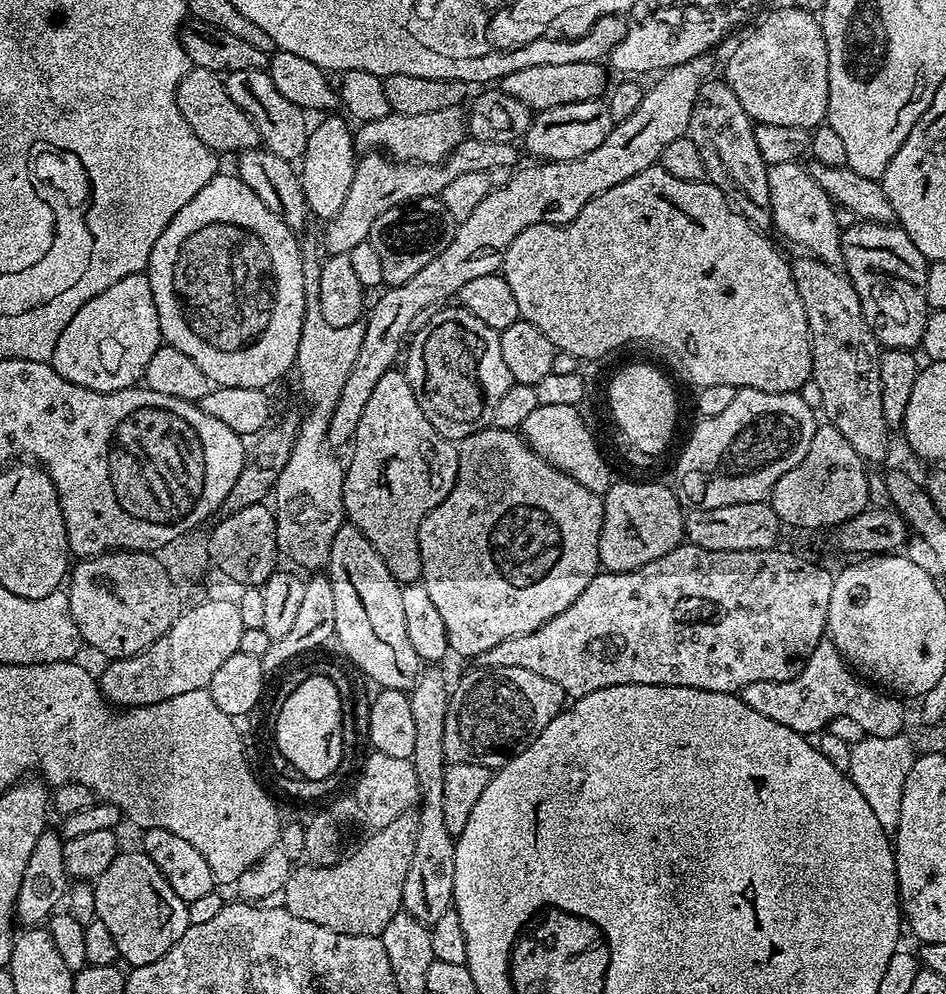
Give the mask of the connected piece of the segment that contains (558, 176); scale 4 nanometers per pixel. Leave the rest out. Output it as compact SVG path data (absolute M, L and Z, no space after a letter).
M712 54L699 56L661 71L655 77L656 85L649 87L642 102L638 102L638 110L634 110L626 122L613 124L606 142L602 142L598 150L573 160L532 162L529 168L521 167L513 171L509 175L513 176L501 188L500 185L493 187L486 198L474 206L470 218L457 223L450 246L446 246L446 250L442 250L434 262L422 266L422 270L418 270L410 282L393 284L379 293L381 296L377 298L372 313L370 308L368 318L366 316L365 341L329 422L329 445L347 445L355 437L358 422L362 422L362 410L366 410L366 402L370 402L374 386L378 386L382 374L397 367L402 356L400 339L409 335L419 312L427 308L435 309L444 302L439 300L447 296L455 297L462 286L466 286L466 282L473 278L482 278L482 274L491 272L499 273L504 262L504 251L510 242L514 242L514 238L518 238L518 234L522 234L522 230L535 224L569 224L578 218L582 206L586 206L586 202L598 194L626 182L626 178L634 178L634 174L642 174L642 170L659 165L662 150L666 150L674 138L687 133L690 110L694 110L694 98L698 98L698 90L713 75L712 67L716 64L714 57Z

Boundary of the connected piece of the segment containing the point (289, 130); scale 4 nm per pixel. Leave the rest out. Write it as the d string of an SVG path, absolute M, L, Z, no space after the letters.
M265 69L258 70L234 70L223 77L226 86L226 94L250 118L254 126L259 143L268 151L278 154L278 158L299 161L306 150L310 123L306 117L305 109L294 106L287 98L282 98L274 87L274 82L268 77Z

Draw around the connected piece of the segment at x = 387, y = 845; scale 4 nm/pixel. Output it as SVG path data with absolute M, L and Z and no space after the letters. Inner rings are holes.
M415 811L406 812L394 818L394 822L390 822L390 826L375 829L368 837L357 846L356 852L345 855L337 862L325 868L315 866L296 866L293 867L290 878L286 878L284 890L282 893L283 907L287 908L290 914L294 914L294 918L302 918L306 922L314 922L314 926L325 928L326 930L334 930L338 934L358 934L359 936L380 936L382 930L386 930L386 926L390 923L390 918L394 918L394 914L402 911L402 882L406 882L406 870L410 870L410 858L414 858L414 842L418 838L418 822L416 821L417 813Z

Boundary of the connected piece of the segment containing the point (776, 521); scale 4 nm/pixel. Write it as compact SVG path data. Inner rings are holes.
M742 502L717 508L696 508L684 518L687 543L702 546L702 550L766 550L777 547L782 522L771 503Z

